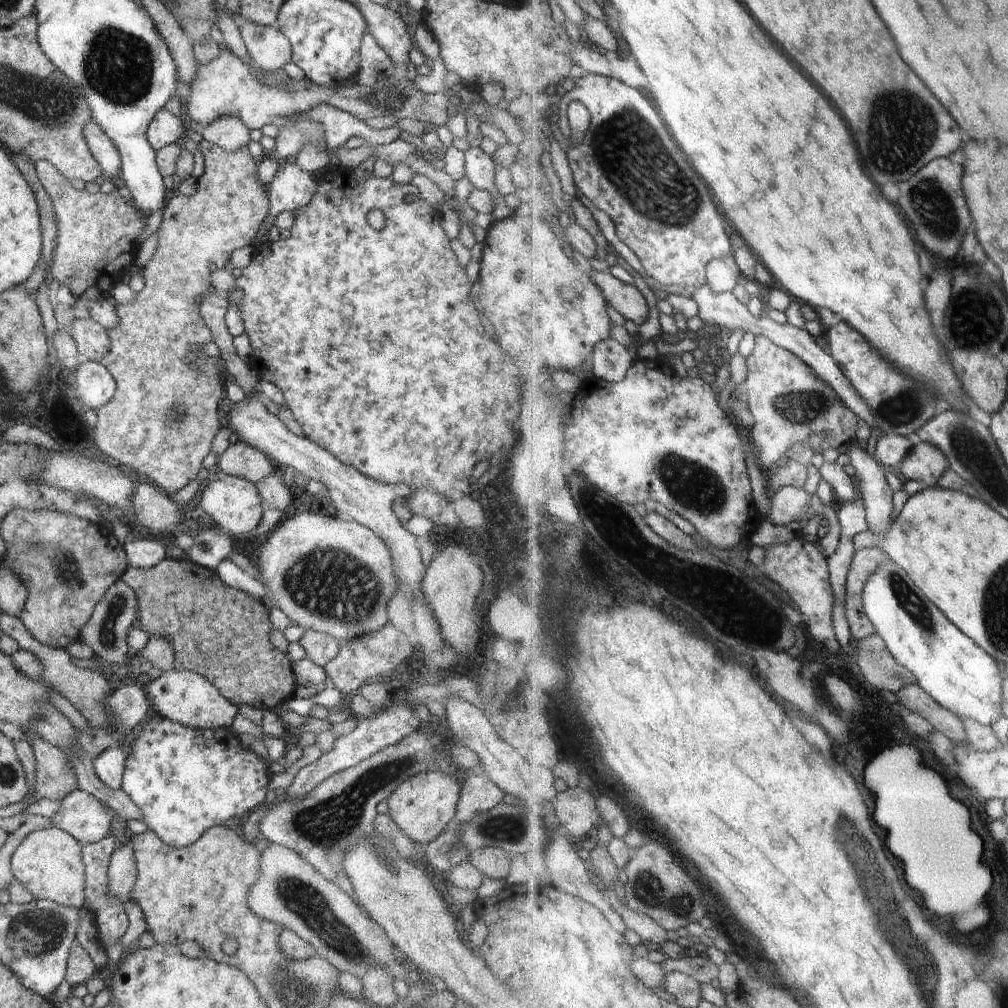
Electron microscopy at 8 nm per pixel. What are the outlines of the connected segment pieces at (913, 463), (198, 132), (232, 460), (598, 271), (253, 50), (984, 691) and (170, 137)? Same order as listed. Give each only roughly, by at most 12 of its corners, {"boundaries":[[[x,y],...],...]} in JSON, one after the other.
{"boundaries":[[[917,439],[899,470],[935,487],[950,468],[938,445]],[[236,115],[193,124],[198,139],[227,151],[246,147],[249,128]],[[240,440],[217,465],[254,484],[278,470],[258,448]],[[595,267],[593,281],[611,306],[642,326],[650,316],[646,296]],[[247,21],[239,28],[258,69],[291,61],[290,41],[277,26]],[[896,561],[865,611],[940,704],[1003,717],[1003,665]],[[164,108],[147,130],[155,151],[186,136],[180,119]]]}

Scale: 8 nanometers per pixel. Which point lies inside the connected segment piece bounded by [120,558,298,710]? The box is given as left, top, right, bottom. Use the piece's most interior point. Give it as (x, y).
(222, 633)

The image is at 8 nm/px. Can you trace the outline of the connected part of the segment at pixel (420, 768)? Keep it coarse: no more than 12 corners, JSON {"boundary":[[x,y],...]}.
{"boundary":[[416,731],[304,796],[261,836],[336,882],[375,832],[380,801],[437,768]]}

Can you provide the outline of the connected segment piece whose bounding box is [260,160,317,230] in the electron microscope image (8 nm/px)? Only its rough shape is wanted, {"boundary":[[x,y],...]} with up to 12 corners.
{"boundary":[[293,160],[280,164],[266,189],[260,227],[286,230],[317,182]]}

